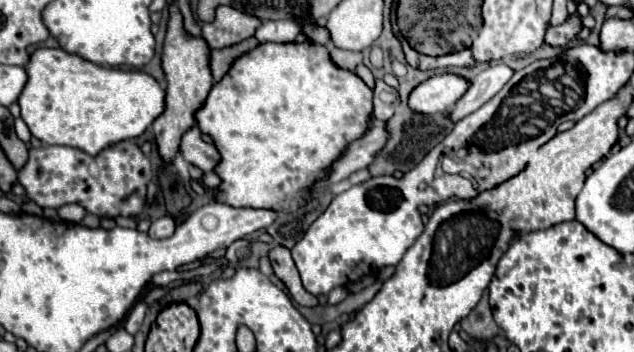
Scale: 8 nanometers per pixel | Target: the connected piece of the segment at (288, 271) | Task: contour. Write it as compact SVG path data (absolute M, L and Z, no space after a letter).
M273 246L269 250L269 260L275 270L275 276L289 288L289 294L301 304L301 306L317 306L317 298L309 294L301 280L299 280L299 270L295 268L295 262L291 258L289 248L283 246Z

